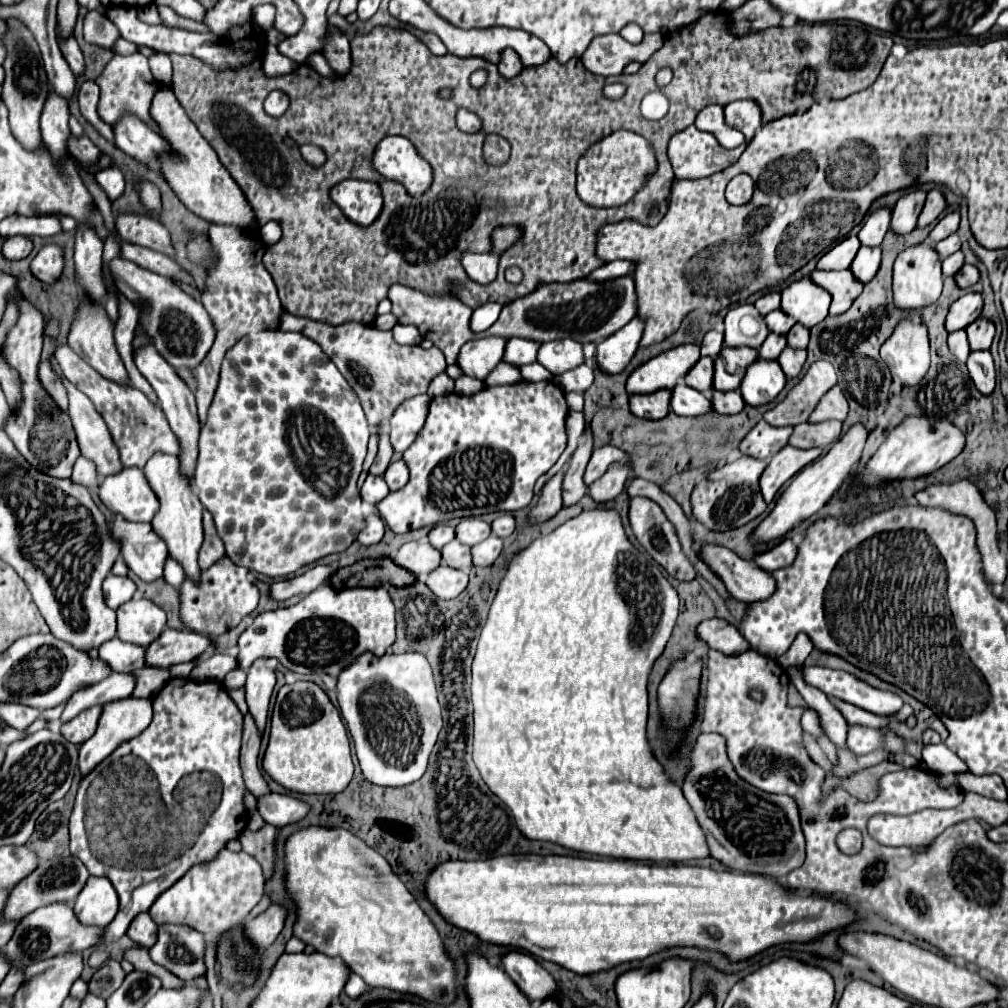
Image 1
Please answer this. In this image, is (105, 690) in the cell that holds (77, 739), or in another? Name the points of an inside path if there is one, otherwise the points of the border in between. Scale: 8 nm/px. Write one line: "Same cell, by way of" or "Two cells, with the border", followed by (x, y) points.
Two cells, with the border (62, 723), (71, 721), (84, 709), (89, 709), (96, 705), (102, 706)

